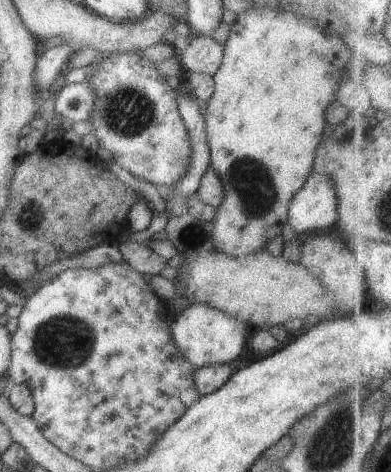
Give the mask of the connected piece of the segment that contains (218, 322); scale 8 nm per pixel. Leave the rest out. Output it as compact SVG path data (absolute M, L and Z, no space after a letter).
M194 302L176 314L170 324L170 334L182 358L186 358L190 366L202 369L206 366L232 364L238 359L246 348L246 328L247 324L242 320L222 314L222 310L214 310L212 306Z

